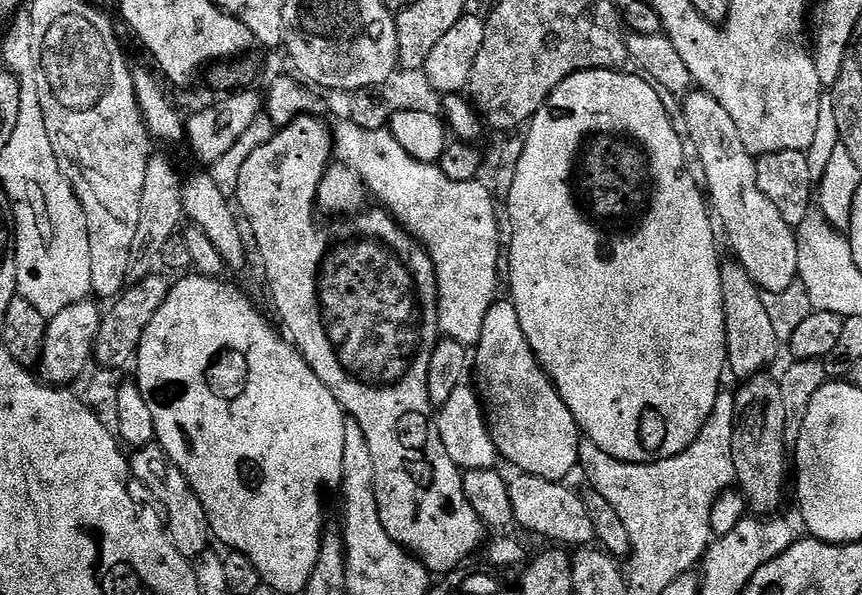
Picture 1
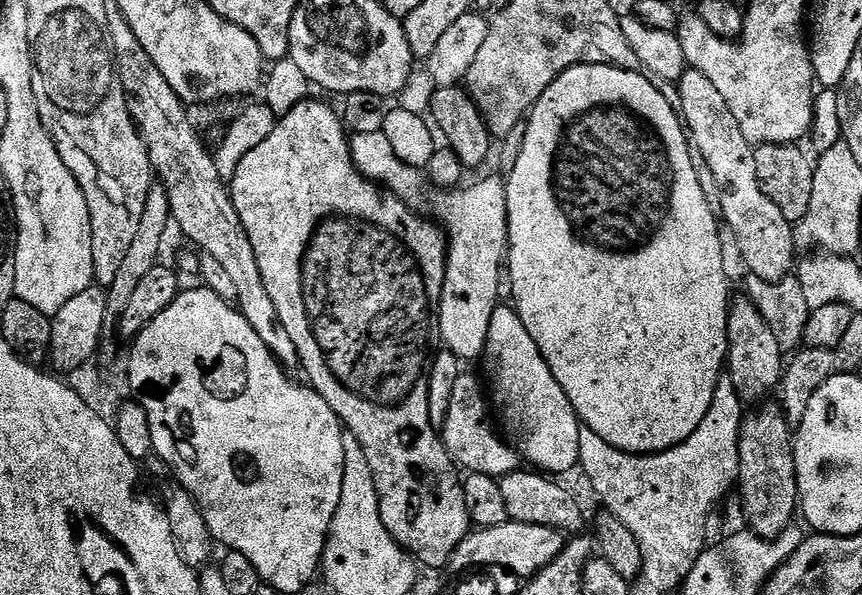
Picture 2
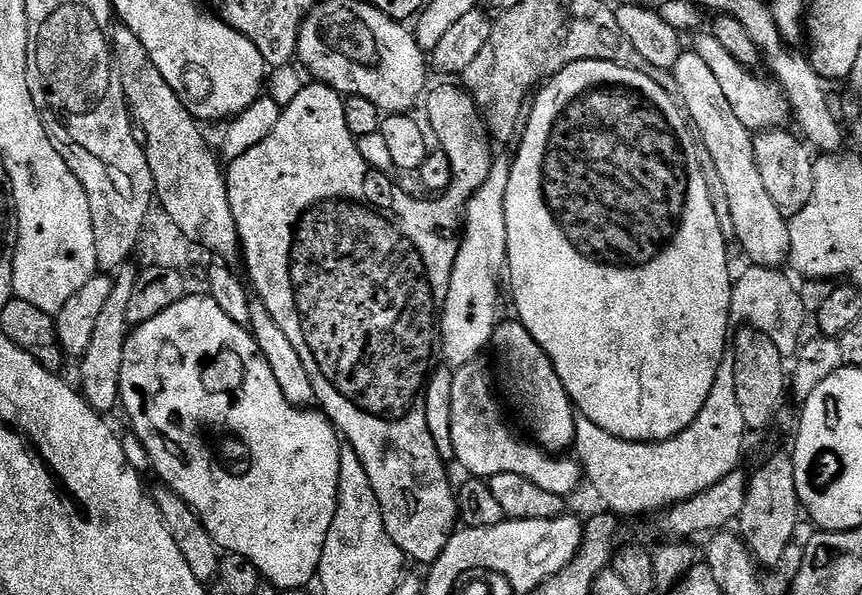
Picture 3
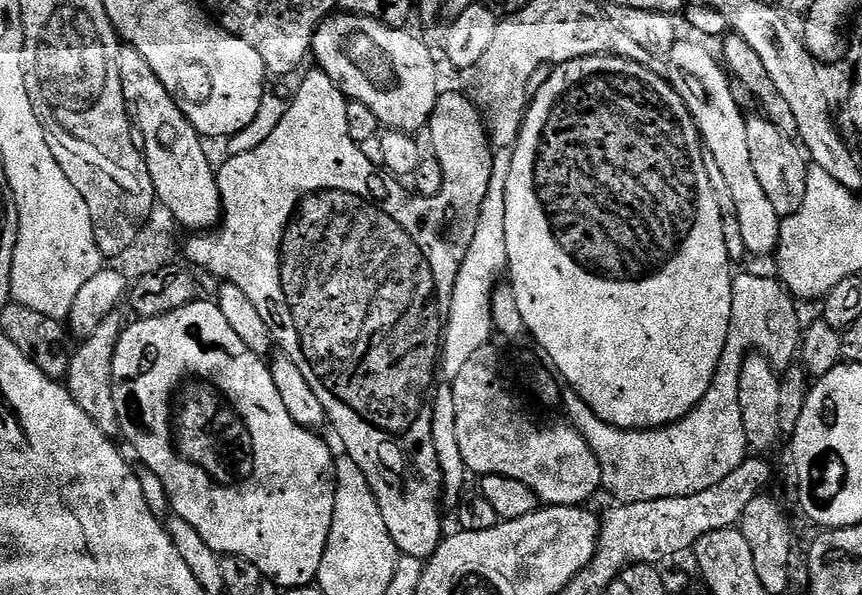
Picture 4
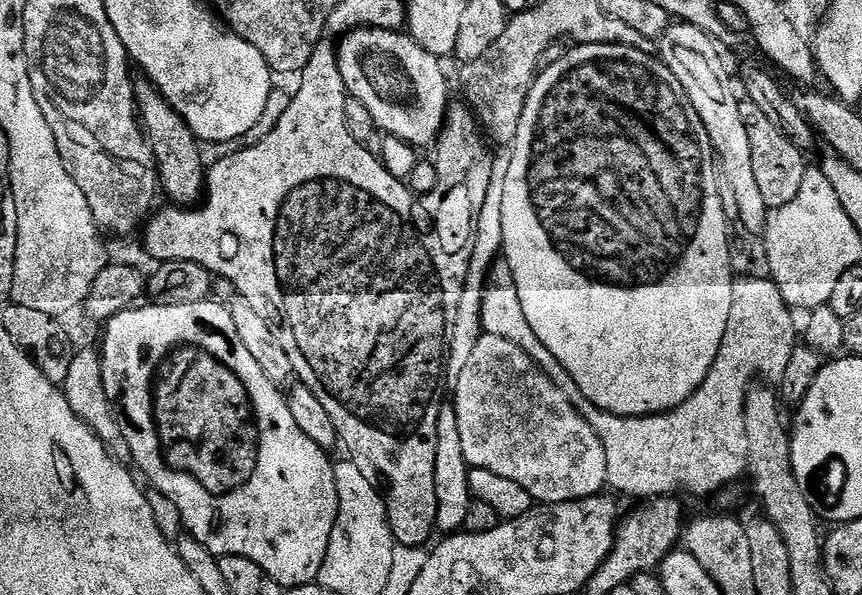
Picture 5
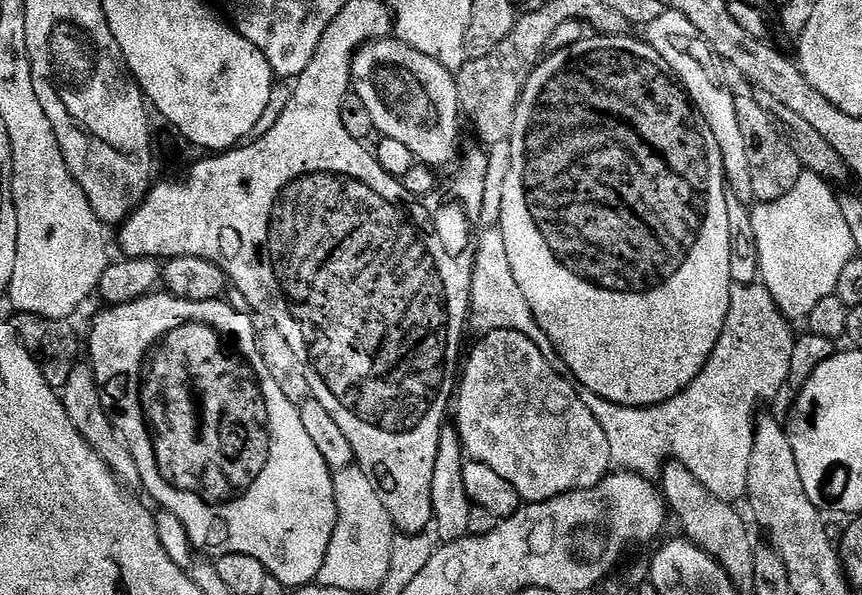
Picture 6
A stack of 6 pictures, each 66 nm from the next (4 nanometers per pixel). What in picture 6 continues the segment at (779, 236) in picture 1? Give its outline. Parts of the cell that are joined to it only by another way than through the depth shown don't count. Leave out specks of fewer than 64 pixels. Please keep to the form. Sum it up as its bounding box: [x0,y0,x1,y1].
[646,10,751,205]

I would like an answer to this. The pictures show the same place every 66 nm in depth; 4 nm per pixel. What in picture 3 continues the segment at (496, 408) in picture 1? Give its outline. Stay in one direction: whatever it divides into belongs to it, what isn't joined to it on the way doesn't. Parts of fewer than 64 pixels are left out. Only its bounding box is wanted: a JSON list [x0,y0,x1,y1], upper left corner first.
[492,319,578,453]

